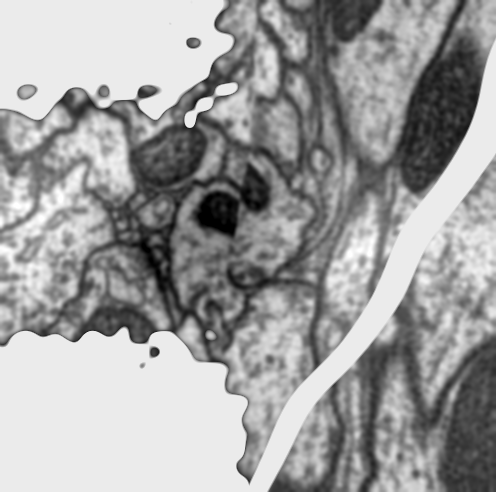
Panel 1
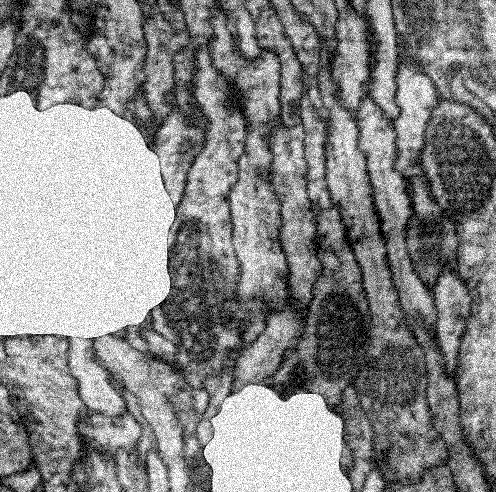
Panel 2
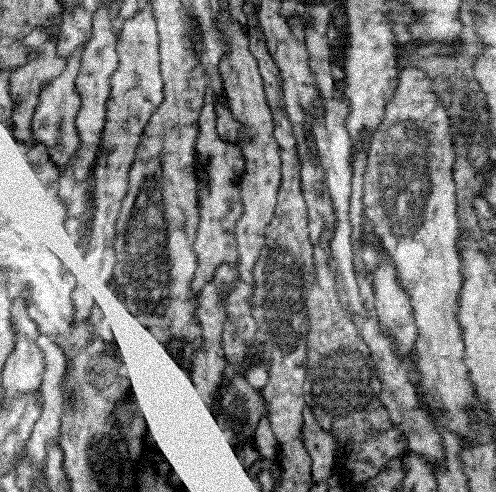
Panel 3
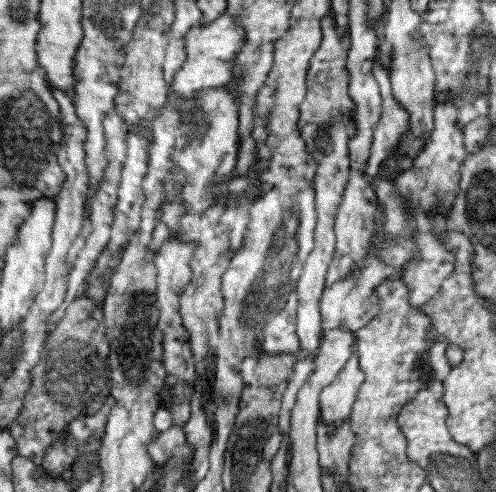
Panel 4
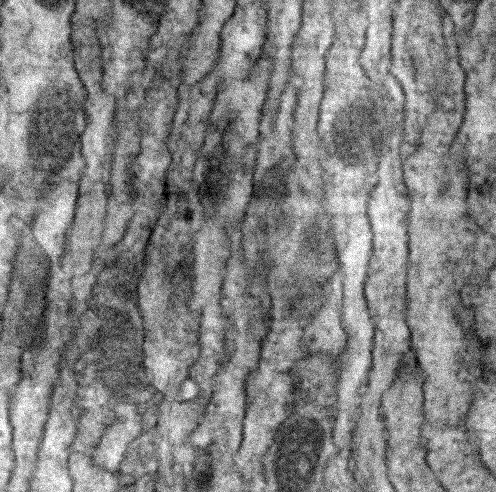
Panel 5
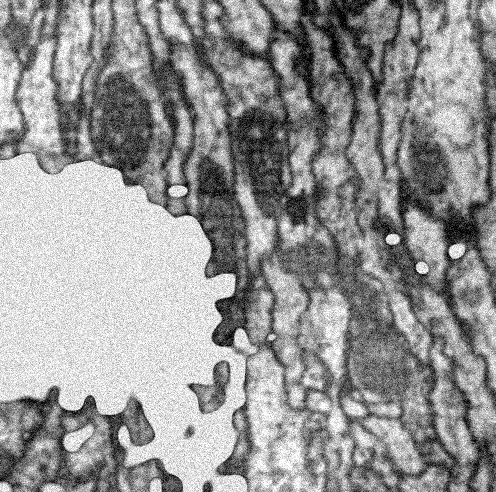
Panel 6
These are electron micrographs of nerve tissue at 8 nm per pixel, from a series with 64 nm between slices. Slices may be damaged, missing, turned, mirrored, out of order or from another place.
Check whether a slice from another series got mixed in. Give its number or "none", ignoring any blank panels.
1

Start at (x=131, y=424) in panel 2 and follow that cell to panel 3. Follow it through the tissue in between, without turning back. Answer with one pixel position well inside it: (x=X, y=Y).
(x=3, y=434)

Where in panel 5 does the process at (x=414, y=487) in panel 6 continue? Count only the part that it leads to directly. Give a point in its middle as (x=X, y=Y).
(x=90, y=482)

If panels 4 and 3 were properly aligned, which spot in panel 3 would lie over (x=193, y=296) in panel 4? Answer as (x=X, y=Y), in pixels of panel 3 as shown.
(x=227, y=254)

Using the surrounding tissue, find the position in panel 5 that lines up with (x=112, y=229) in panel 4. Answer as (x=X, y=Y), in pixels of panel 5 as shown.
(x=137, y=203)

